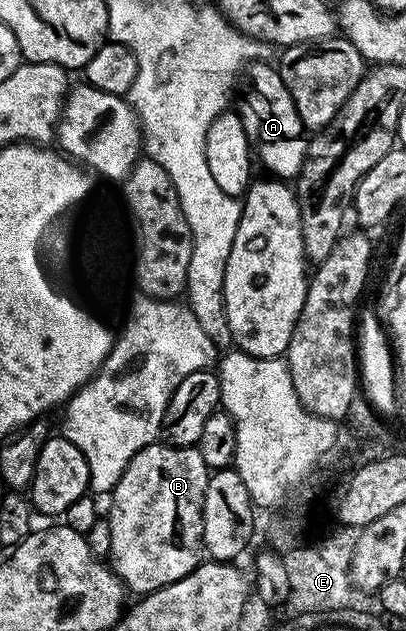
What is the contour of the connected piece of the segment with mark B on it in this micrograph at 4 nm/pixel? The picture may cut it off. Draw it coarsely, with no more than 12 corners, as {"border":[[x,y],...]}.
{"border":[[154,443],[111,494],[111,568],[144,595],[203,560],[211,470]]}

